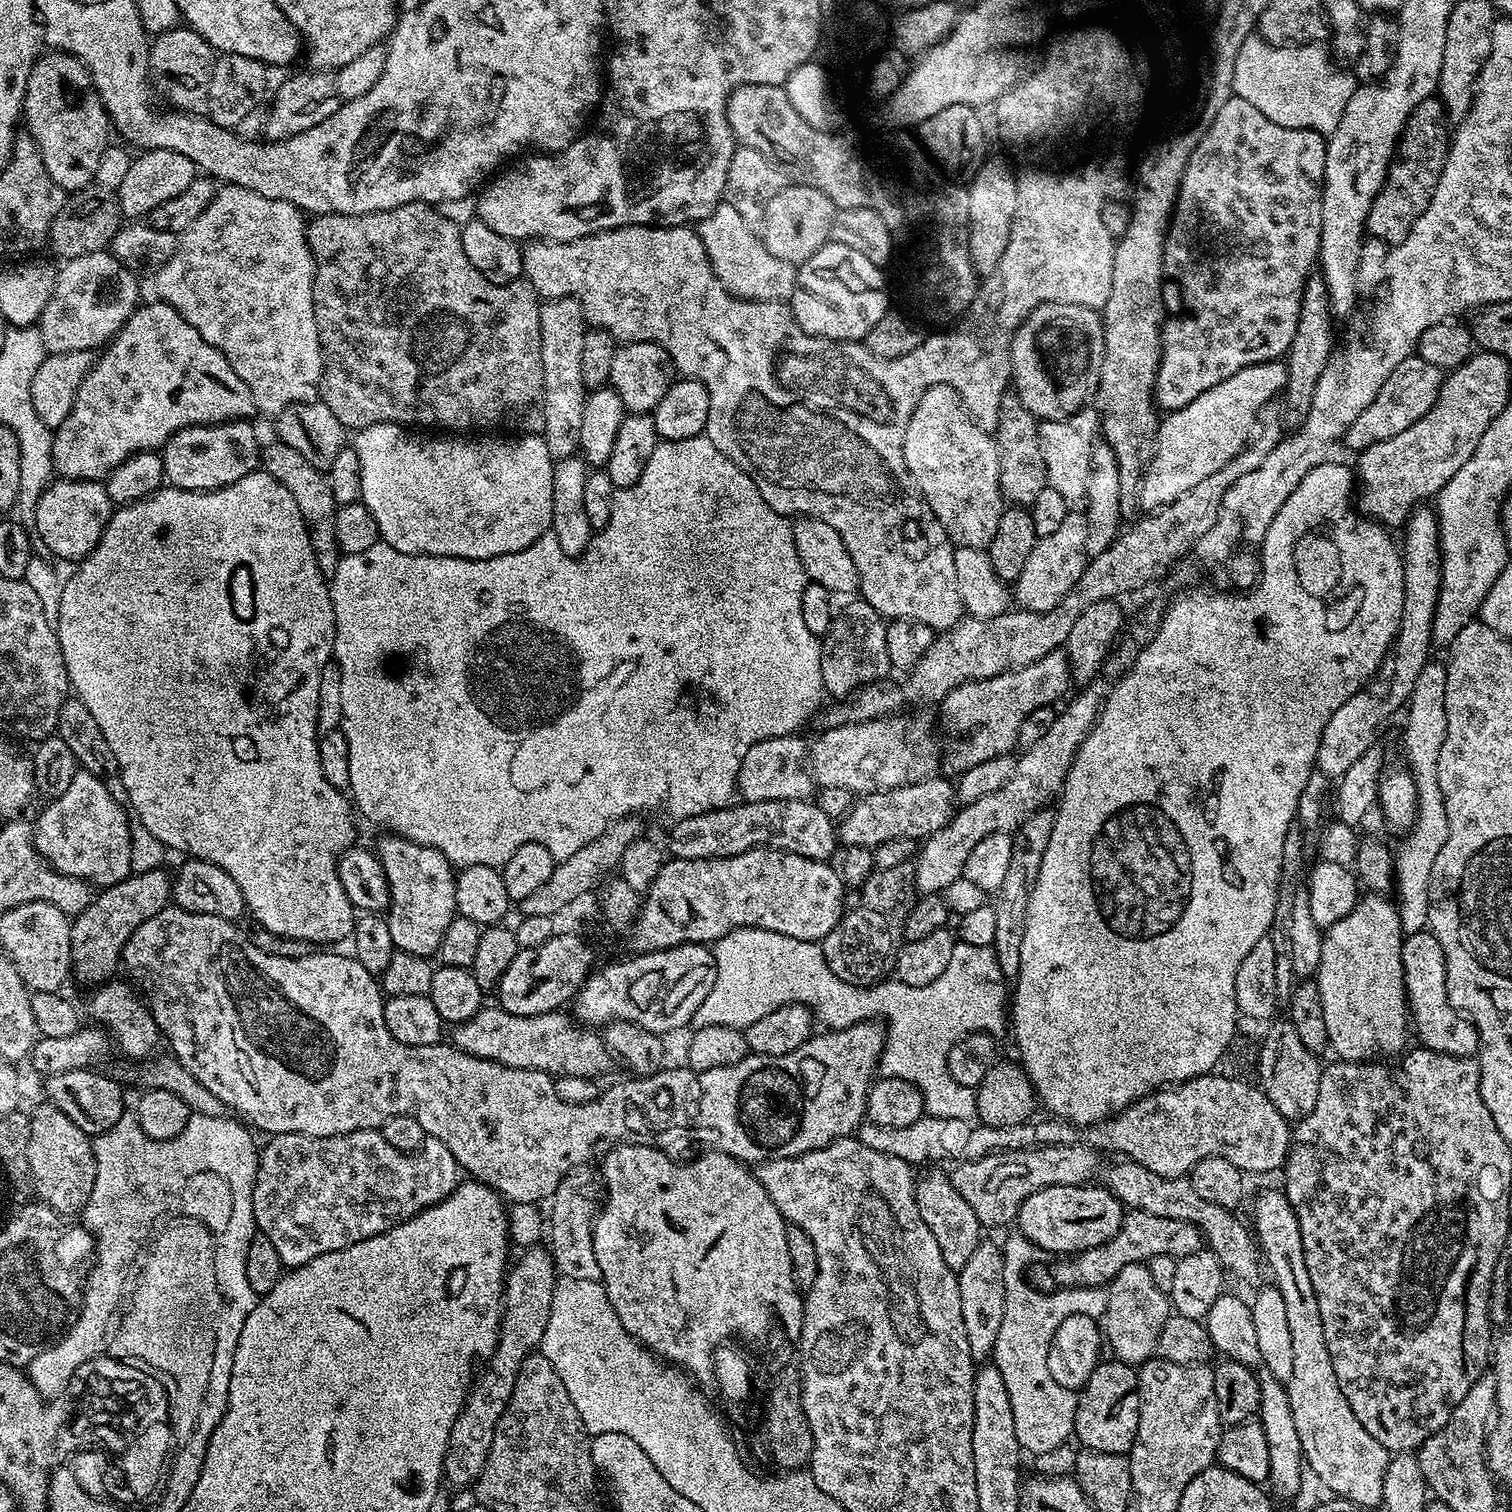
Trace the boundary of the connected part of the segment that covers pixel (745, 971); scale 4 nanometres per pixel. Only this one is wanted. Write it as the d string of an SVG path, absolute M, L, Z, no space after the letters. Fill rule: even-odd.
M736 928L715 941L714 951L716 981L702 1006L694 1010L690 1021L693 1027L730 1026L743 1030L787 1004L807 1005L828 1030L849 1028L864 1020L883 1022L886 1035L879 1075L914 1082L922 1090L927 1115L977 1119L976 1089L954 1080L948 1069L948 1055L950 1046L974 1029L996 1034L1003 1024L1005 1027L1010 988L993 948L956 943L946 970L926 986L906 986L895 978L871 986L847 984L826 966L819 943L761 928Z

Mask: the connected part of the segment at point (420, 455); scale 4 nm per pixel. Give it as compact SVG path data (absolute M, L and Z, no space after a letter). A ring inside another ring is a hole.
M375 424L355 433L354 447L362 465L360 500L374 514L383 543L406 554L489 560L526 550L551 529L554 461L543 435L480 434L477 440L448 438L452 440L423 444L404 432L399 424Z

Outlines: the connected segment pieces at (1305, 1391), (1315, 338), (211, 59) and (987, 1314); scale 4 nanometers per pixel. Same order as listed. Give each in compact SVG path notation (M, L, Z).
M1268 1188L1257 1198L1254 1232L1267 1271L1268 1268L1272 1271L1271 1283L1278 1294L1282 1294L1286 1306L1290 1342L1294 1342L1294 1371L1286 1387L1307 1467L1311 1475L1313 1472L1332 1491L1329 1493L1333 1497L1366 1506L1369 1510L1379 1509L1384 1502L1384 1479L1390 1453L1362 1422L1358 1422L1354 1410L1350 1410L1350 1402L1346 1402L1346 1394L1342 1394L1338 1386L1338 1374L1334 1374L1334 1362L1330 1362L1330 1350L1326 1346L1322 1310L1318 1310L1318 1294L1314 1294L1314 1282L1310 1282L1310 1270L1306 1270L1302 1230L1283 1191Z
M1313 274L1308 277L1304 286L1302 306L1298 314L1298 330L1294 330L1294 338L1286 353L1288 380L1282 393L1282 419L1289 429L1300 427L1310 410L1310 402L1314 402L1318 378L1322 378L1322 370L1326 370L1326 366L1333 359L1332 347L1336 344L1335 326L1337 327L1332 315L1327 284L1319 275Z
M177 26L159 33L151 41L148 50L148 75L154 85L155 91L160 92L169 100L173 109L181 112L190 112L194 116L207 117L208 99L210 98L210 78L212 67L216 64L214 49L206 42L206 38L198 35L190 26Z
M988 1238L981 1239L978 1250L974 1250L970 1262L962 1266L958 1273L960 1293L962 1294L962 1322L966 1322L966 1342L970 1342L973 1357L987 1357L991 1353L994 1342L998 1338L998 1329L1002 1326L1002 1314L1006 1310L1006 1290L1002 1270L1004 1269L1004 1253L999 1243L991 1244Z

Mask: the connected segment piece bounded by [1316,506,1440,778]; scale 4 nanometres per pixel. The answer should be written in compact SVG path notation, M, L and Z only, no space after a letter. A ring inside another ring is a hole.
M1420 506L1408 517L1402 528L1402 559L1404 562L1404 605L1398 634L1380 671L1370 683L1355 692L1349 700L1326 722L1316 755L1316 768L1324 776L1342 777L1357 758L1362 758L1366 750L1377 743L1376 731L1395 714L1403 709L1412 698L1414 682L1422 674L1422 666L1430 663L1428 651L1434 648L1432 623L1436 613L1436 603L1440 593L1440 527L1436 513L1431 507Z

